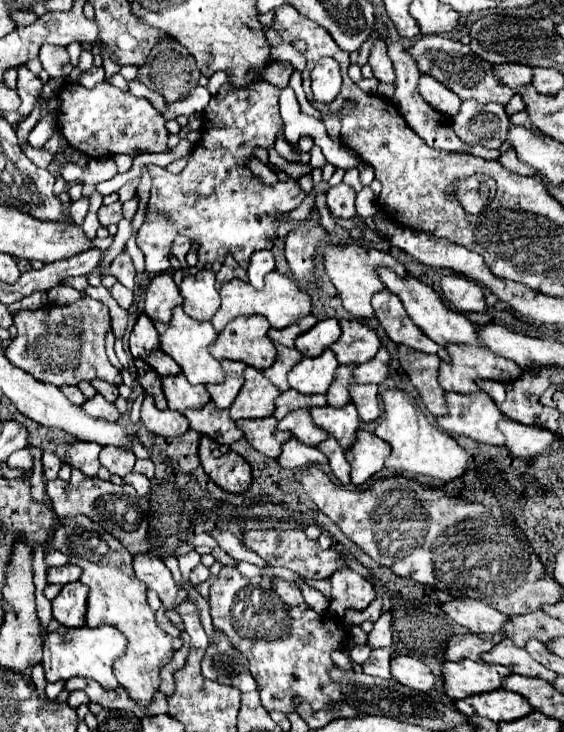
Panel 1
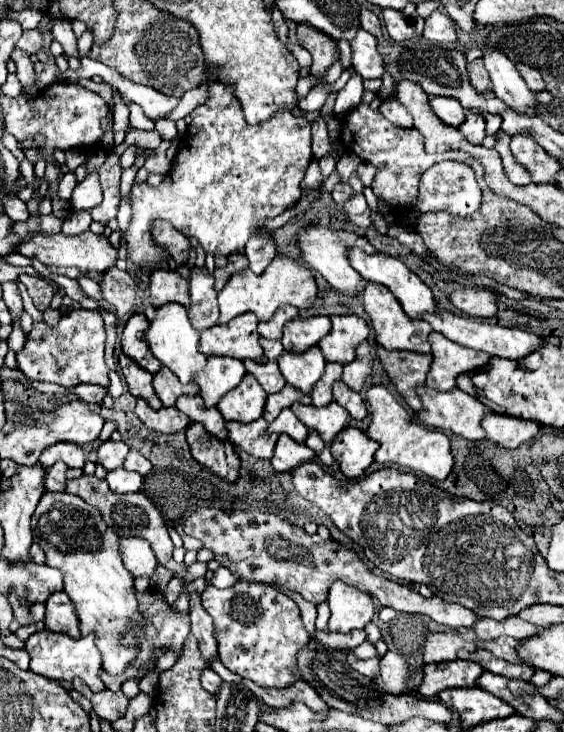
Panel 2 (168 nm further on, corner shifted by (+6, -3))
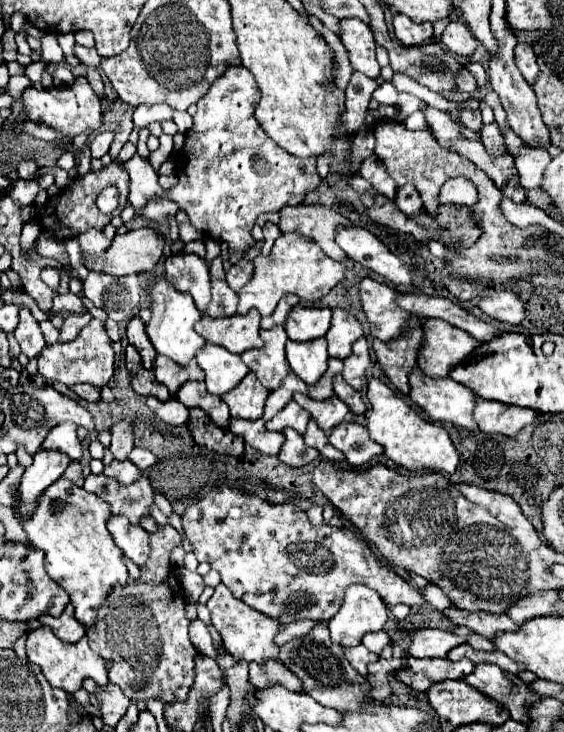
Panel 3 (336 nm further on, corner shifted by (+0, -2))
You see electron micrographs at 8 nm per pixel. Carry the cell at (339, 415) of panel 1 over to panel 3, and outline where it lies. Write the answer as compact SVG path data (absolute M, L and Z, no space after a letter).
M296 392L294 394L294 400L304 408L304 410L308 410L310 414L312 414L312 418L316 420L316 424L326 432L326 434L330 434L330 430L336 426L336 424L340 424L342 420L344 420L344 416L350 412L348 410L348 406L340 400L340 398L336 398L336 396L330 396L328 400L312 400L312 398L308 398L306 394L300 394L300 392Z

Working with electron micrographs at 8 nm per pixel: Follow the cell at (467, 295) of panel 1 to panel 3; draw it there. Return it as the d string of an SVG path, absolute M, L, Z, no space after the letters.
M492 290L492 294L484 296L478 306L490 318L508 322L512 326L520 326L520 322L526 318L524 302L514 292L506 292L506 290Z

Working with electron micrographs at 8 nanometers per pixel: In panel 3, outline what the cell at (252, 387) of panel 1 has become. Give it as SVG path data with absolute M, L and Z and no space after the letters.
M248 372L236 388L232 388L230 392L222 396L222 400L228 404L230 414L234 418L256 420L256 418L262 418L262 408L264 408L268 394L270 390L266 390L258 382L258 378L252 372Z

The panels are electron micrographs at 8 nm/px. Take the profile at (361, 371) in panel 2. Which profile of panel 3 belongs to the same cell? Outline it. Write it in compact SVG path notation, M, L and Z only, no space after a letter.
M358 338L358 340L352 344L352 354L344 360L342 378L344 378L354 390L362 390L364 372L366 372L368 364L370 364L368 342L366 342L366 338Z

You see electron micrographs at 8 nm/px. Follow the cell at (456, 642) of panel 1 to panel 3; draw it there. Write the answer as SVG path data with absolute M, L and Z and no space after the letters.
M418 630L408 646L410 656L414 658L446 658L446 654L464 644L466 640L462 636L456 636L448 630Z

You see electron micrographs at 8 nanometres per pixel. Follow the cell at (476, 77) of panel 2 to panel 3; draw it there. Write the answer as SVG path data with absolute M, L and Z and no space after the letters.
M462 68L456 76L456 82L454 82L454 90L460 92L460 94L472 94L476 90L476 82L474 78L470 76L470 72L466 68Z

